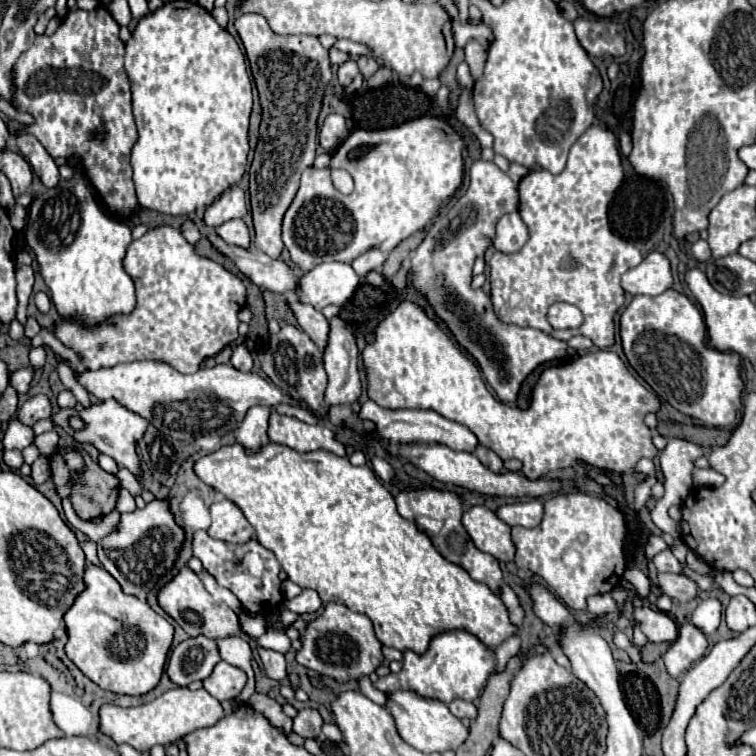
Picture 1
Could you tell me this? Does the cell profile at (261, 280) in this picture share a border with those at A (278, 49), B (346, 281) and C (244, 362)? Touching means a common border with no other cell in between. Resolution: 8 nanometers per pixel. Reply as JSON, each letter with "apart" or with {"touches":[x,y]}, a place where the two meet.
{"A":{"touches":[265,253]},"B":{"touches":[296,286]},"C":"apart"}

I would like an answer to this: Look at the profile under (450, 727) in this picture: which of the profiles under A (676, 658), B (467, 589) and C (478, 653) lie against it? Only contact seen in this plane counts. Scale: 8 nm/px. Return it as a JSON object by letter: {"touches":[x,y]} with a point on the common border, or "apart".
{"A":"apart","B":"apart","C":{"touches":[419,695]}}

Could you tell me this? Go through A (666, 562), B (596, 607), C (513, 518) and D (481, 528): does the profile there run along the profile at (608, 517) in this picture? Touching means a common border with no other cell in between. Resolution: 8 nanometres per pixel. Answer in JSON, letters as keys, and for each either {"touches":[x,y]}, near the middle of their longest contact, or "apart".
{"A":"apart","B":{"touches":[592,595]},"C":{"touches":[537,524]},"D":{"touches":[512,543]}}

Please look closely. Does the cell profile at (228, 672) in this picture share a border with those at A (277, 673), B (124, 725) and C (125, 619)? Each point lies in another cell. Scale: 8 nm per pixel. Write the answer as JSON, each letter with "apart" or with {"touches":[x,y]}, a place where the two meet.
{"A":"apart","B":{"touches":[211,694]},"C":"apart"}

